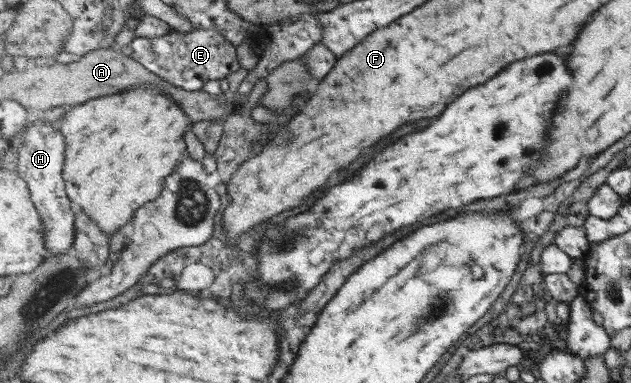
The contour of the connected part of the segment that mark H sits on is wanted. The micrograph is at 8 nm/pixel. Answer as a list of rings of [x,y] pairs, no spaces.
[[[36,121],[36,127],[28,129],[24,142],[19,147],[17,171],[28,183],[31,191],[31,199],[35,201],[35,207],[45,223],[47,235],[45,246],[49,250],[50,257],[65,254],[71,249],[75,237],[75,213],[71,209],[71,201],[65,191],[65,179],[61,175],[65,165],[66,139],[59,128],[51,123]]]

